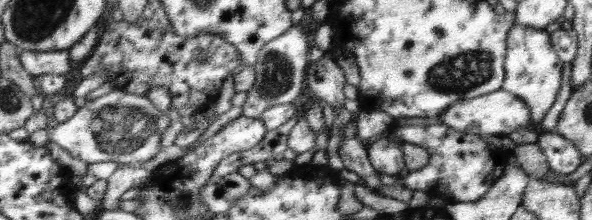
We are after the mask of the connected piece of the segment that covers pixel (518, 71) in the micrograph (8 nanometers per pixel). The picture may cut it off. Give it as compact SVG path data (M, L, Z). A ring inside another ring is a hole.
M519 23L508 34L507 61L504 62L504 70L507 77L504 79L502 89L509 91L523 99L532 109L532 122L540 122L545 113L555 103L559 89L561 89L561 71L563 63L553 50L550 42L550 34L545 29L533 29L533 27L521 27Z

